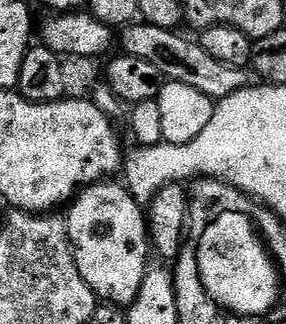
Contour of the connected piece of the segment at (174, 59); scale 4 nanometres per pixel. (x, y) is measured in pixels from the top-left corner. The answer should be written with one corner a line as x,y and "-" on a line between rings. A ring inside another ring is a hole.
143,21
121,27
120,50
123,54
140,56
140,60
148,60
167,80
188,84
188,88
196,88
196,92
204,92
204,96
212,100
221,100
240,93
252,82
249,69
232,64
220,64
220,60
215,60
211,54
204,52
201,41
189,42
178,30
156,28

